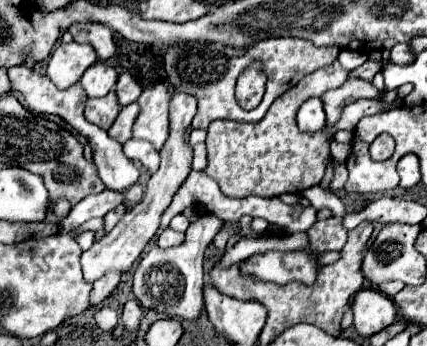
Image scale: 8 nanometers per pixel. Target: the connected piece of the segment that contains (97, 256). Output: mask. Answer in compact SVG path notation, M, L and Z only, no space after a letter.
M173 93L171 99L171 111L169 111L169 119L171 119L171 133L167 143L161 149L161 167L157 169L157 173L153 173L147 181L145 187L145 197L141 203L137 203L115 227L111 233L103 235L99 241L93 243L93 247L89 251L83 251L81 255L81 267L83 267L83 277L85 281L93 283L97 279L101 279L107 271L119 271L121 275L127 273L133 265L133 261L141 255L141 251L145 249L145 245L151 241L151 237L157 233L159 229L159 217L161 213L167 209L167 205L171 203L171 197L175 195L175 191L181 187L181 183L187 179L189 171L191 171L191 147L185 143L185 131L191 125L193 117L197 113L197 99L189 93Z

